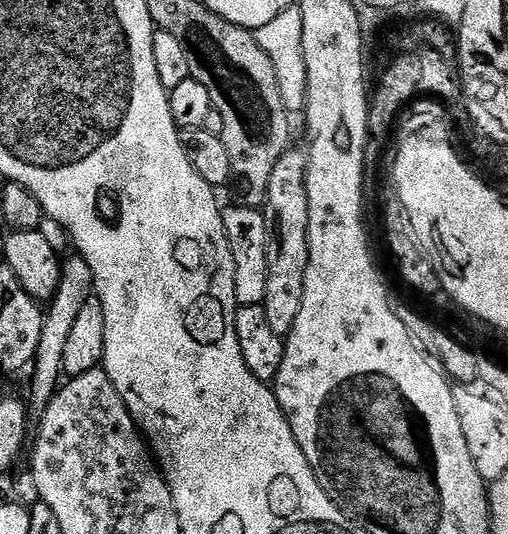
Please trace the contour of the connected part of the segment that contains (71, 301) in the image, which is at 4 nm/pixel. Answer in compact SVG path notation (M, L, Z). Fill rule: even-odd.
M73 257L62 262L60 284L56 288L54 297L45 307L42 327L40 328L40 344L36 347L36 356L32 363L34 375L30 378L30 398L28 397L28 402L33 409L35 406L35 411L38 412L45 410L47 404L60 389L60 383L64 378L62 372L64 351L66 342L70 339L70 329L74 327L74 321L78 319L79 313L84 309L84 304L88 304L88 300L94 294L92 268L88 268L88 264L82 257Z

